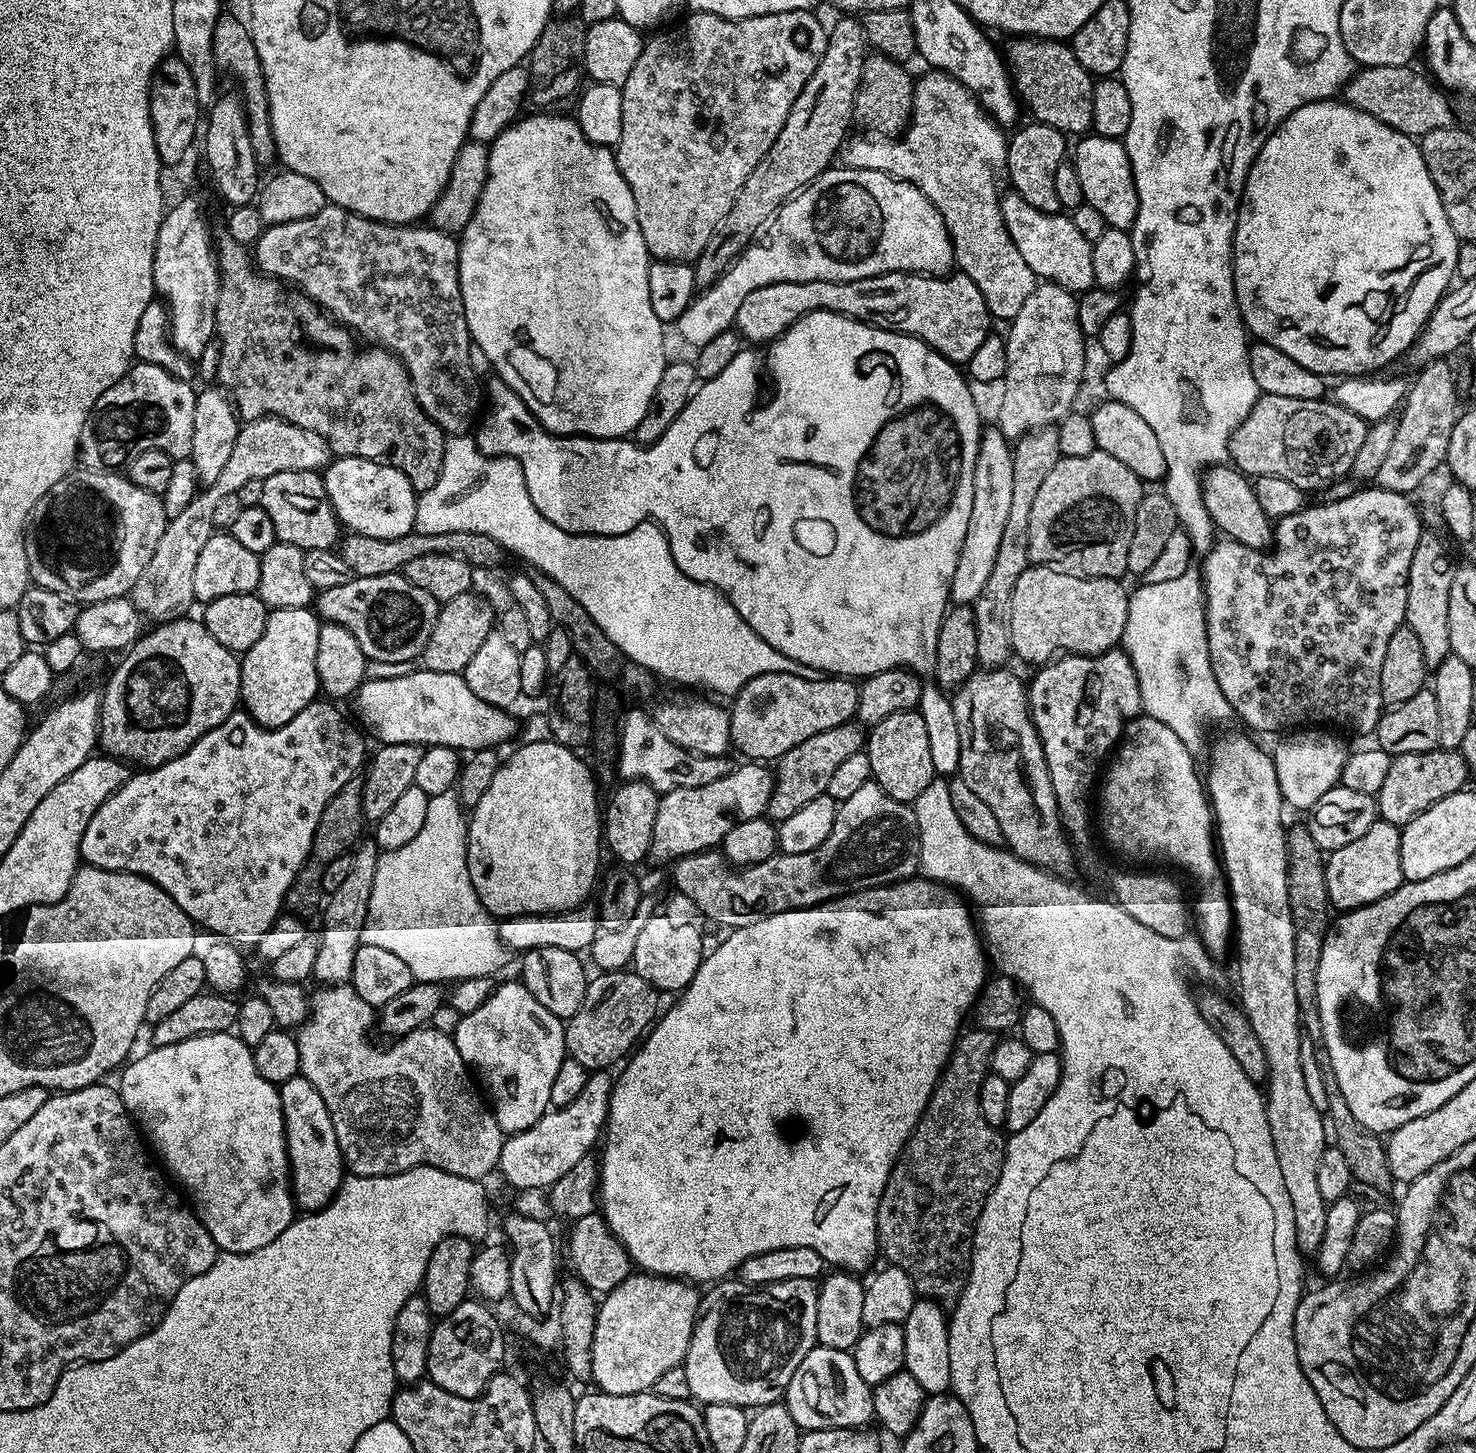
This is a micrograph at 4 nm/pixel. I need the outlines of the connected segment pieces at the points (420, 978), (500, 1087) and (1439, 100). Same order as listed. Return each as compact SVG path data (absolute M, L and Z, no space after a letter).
M455 791L429 796L428 805L426 806L426 822L423 824L422 830L418 830L418 834L412 841L406 842L406 846L402 846L393 852L384 852L377 859L374 890L370 890L370 906L368 907L366 922L362 930L362 941L370 946L382 946L382 950L402 958L402 962L406 962L406 966L410 966L413 981L425 984L444 984L445 982L478 978L479 976L495 977L496 972L502 971L507 966L510 950L502 942L497 921L492 913L484 909L478 894L474 890L474 886L470 882L470 870L468 869L468 820L466 819L465 809L462 807L460 798Z
M516 978L505 984L497 983L490 998L486 998L478 1010L460 1017L454 1033L458 1054L462 1054L464 1063L477 1077L484 1076L488 1083L487 1099L492 1114L505 1134L530 1130L530 1126L534 1126L534 1122L538 1122L538 1118L549 1111L550 1085L558 1074L558 1066L562 1066L566 1059L564 1025L565 1021L561 1017L550 1014L550 1010L546 1010L546 1006L542 1006L542 1002L538 1002L538 998L534 998L527 986Z
M1412 66L1361 67L1344 85L1343 99L1351 108L1362 110L1378 118L1378 122L1386 122L1386 126L1413 138L1430 134L1430 130L1453 127L1457 123L1456 112L1444 97L1447 95L1423 71L1414 69Z

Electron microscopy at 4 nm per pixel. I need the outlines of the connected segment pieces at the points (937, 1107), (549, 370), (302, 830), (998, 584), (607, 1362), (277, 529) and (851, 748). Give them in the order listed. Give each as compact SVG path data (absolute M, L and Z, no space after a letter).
M973 1027L971 1031L964 1030L957 1035L948 1061L944 1063L944 1068L940 1072L940 1081L934 1086L932 1097L928 1099L928 1104L924 1108L919 1122L916 1123L916 1129L912 1131L910 1138L904 1143L896 1165L892 1167L890 1178L882 1190L882 1198L878 1202L878 1214L876 1215L876 1242L882 1256L888 1259L885 1261L893 1268L906 1270L906 1274L911 1278L913 1286L916 1287L916 1291L921 1297L937 1302L945 1302L944 1300L955 1302L964 1293L964 1287L968 1281L968 1271L972 1269L972 1237L976 1234L976 1223L982 1214L988 1196L994 1190L994 1186L1002 1174L1002 1166L1004 1165L1005 1137L1000 1137L1002 1135L1001 1129L990 1126L990 1122L986 1122L986 1118L982 1118L982 1110L978 1110L978 1090L982 1090L982 1082L988 1077L992 1067L992 1055L998 1036L997 1033L987 1032L978 1027Z
M540 110L535 114L537 116L521 115L488 145L486 186L482 190L482 198L478 198L478 206L470 222L458 236L458 282L462 290L468 333L472 335L472 343L482 346L491 371L502 382L506 382L506 386L510 386L518 398L522 398L540 427L546 431L556 436L591 436L594 440L628 438L635 433L638 422L642 422L642 417L646 415L650 398L654 398L654 390L658 390L658 381L662 379L666 363L666 324L658 318L658 314L654 314L654 306L650 306L650 257L638 226L634 194L630 194L630 186L618 170L611 147L592 144L571 115L552 116L556 114L548 110Z
M320 703L307 704L295 718L286 722L286 726L281 728L262 728L247 712L237 710L226 717L218 726L214 726L214 730L210 730L202 738L198 738L198 742L194 742L194 746L190 746L190 750L186 750L178 758L157 768L137 771L137 776L136 773L129 775L128 781L110 799L102 802L102 806L98 806L94 818L90 818L90 822L86 826L86 834L82 834L82 842L80 843L81 861L93 868L105 868L115 872L133 872L144 876L147 880L155 882L162 890L166 890L166 894L170 894L170 898L174 898L174 902L178 902L178 906L190 917L192 923L201 929L209 928L210 931L217 932L215 934L217 937L237 946L256 945L258 938L262 938L262 934L266 934L266 930L270 930L276 917L281 915L284 908L284 895L286 890L290 890L298 870L304 867L306 858L310 854L310 842L314 842L314 830L318 830L318 818L322 818L322 810L326 810L326 802L330 802L330 798L334 798L334 794L338 794L338 790L342 790L342 786L346 786L346 782L350 782L359 773L356 771L360 767L361 771L366 764L364 740L360 737L361 729L355 723L352 725L332 705L335 703Z
M1055 427L1040 428L1037 432L1027 432L1014 444L1014 491L1010 501L1010 514L1006 517L1006 531L1002 534L1002 543L998 546L998 555L994 561L994 567L986 587L982 594L978 594L974 609L976 614L978 634L978 658L985 669L991 670L1009 662L1008 656L1013 655L1012 639L1010 638L1010 602L1014 598L1014 586L1018 586L1018 578L1026 574L1030 566L1030 510L1034 507L1034 497L1038 495L1038 489L1046 474L1054 470L1054 466L1060 461L1060 447L1058 446L1058 434Z
M637 1271L599 1301L592 1347L591 1383L606 1394L652 1389L666 1370L683 1365L701 1311L697 1285L670 1276Z
M286 470L270 474L262 486L260 507L270 514L274 534L281 544L298 546L303 552L335 549L342 536L342 525L327 496L324 477L319 471Z
M849 722L842 726L834 726L830 730L822 730L822 734L814 734L814 738L806 738L806 742L798 742L774 764L772 793L766 813L767 819L779 822L790 818L797 810L802 810L806 802L814 802L814 798L825 795L830 786L830 778L836 768L846 758L865 751L866 732L859 723Z

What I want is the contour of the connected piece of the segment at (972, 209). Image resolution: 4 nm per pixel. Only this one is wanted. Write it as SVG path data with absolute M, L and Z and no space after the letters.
M928 70L925 73L921 80L919 77L915 81L912 119L902 135L899 138L849 139L838 153L839 163L846 168L878 170L922 190L922 194L926 194L926 198L930 198L930 202L942 214L944 225L952 239L955 267L963 275L970 277L978 290L982 290L988 313L997 321L1010 322L1018 314L1018 310L1022 310L1026 298L1030 298L1038 277L1030 270L1030 266L1026 266L1022 254L1018 254L1018 246L1014 246L1006 230L1000 209L1002 188L996 185L996 179L1002 176L1008 163L1009 137L1005 129L985 112L972 92L962 86L962 82L944 72Z

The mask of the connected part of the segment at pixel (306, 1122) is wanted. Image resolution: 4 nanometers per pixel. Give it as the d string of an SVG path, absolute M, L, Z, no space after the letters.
M302 1075L290 1078L279 1085L282 1114L284 1115L284 1133L288 1143L288 1166L290 1183L295 1203L300 1204L305 1213L316 1212L325 1208L340 1188L346 1175L344 1156L338 1146L338 1138L334 1134L334 1122L330 1118L330 1110L326 1110L326 1102L322 1102L322 1094L310 1086L310 1082Z

